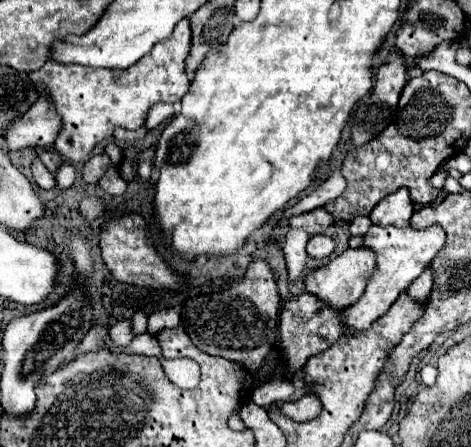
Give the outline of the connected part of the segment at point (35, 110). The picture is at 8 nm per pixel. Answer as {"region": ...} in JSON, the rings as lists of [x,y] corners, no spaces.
{"region":[[[42,96],[24,116],[2,130],[2,140],[8,144],[10,152],[28,146],[50,146],[54,144],[58,130],[60,116],[52,108],[50,100]]]}

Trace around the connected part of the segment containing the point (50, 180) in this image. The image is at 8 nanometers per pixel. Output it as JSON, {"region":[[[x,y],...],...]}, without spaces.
{"region":[[[38,158],[32,162],[32,176],[34,176],[36,184],[38,184],[42,190],[52,190],[52,188],[56,186],[54,174],[50,174]]]}

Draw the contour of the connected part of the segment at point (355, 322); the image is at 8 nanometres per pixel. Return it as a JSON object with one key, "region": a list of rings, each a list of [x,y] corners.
{"region":[[[372,224],[364,236],[364,246],[372,248],[378,256],[376,270],[366,284],[364,296],[344,310],[344,316],[342,316],[344,326],[354,330],[366,330],[376,318],[386,314],[394,304],[394,300],[398,298],[398,294],[404,292],[412,284],[412,280],[418,278],[420,272],[430,264],[430,260],[442,250],[444,242],[446,242],[446,232],[440,224],[432,224],[424,230],[416,230],[412,226],[396,228],[396,226]]]}

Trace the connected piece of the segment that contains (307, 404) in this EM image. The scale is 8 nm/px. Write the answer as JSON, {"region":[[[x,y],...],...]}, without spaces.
{"region":[[[304,394],[298,402],[278,402],[280,410],[296,422],[308,422],[322,412],[322,402],[316,394]]]}

